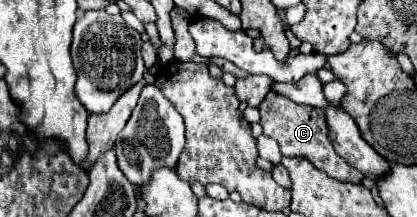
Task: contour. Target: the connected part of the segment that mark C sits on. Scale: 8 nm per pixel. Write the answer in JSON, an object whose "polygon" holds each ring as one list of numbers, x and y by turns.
{"polygon":[[269,91,263,103,259,105,261,111,261,127,263,135,275,139,281,145,281,153,287,157,307,157,317,169,325,171,329,177,335,177,339,181,349,181,349,183,361,183,365,177,357,169,351,169,343,157,339,157,333,149,333,143,329,139,327,131,327,121,323,109,311,109,309,105,297,105,285,95,279,95,275,91]]}

